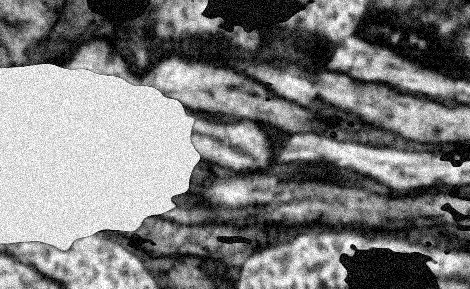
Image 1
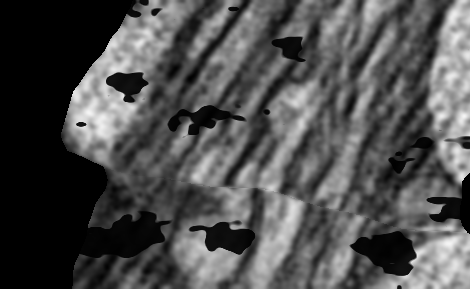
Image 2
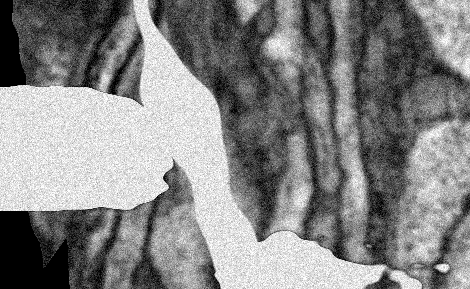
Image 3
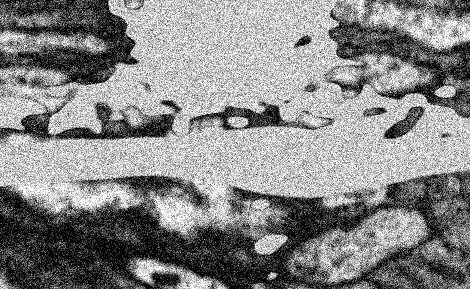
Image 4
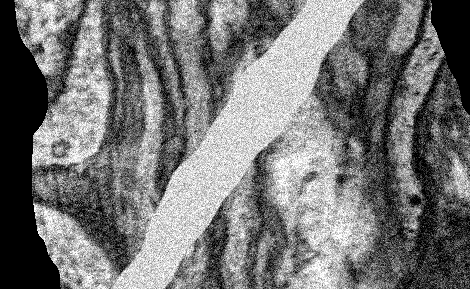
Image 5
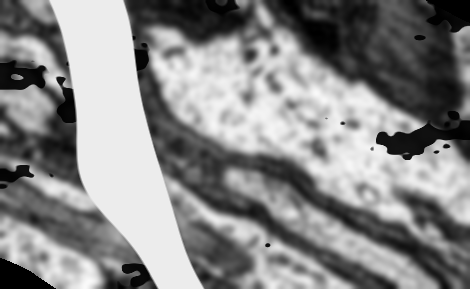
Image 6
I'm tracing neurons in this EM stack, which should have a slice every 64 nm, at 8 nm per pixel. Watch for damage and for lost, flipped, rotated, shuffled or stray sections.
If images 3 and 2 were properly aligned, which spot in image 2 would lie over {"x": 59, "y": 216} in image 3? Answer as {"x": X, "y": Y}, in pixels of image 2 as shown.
{"x": 104, "y": 156}

